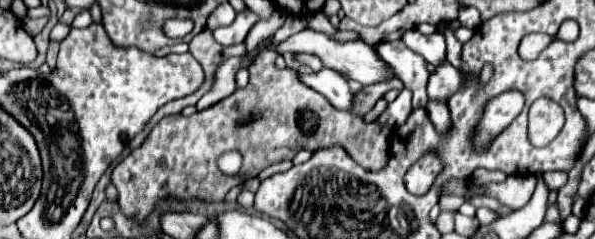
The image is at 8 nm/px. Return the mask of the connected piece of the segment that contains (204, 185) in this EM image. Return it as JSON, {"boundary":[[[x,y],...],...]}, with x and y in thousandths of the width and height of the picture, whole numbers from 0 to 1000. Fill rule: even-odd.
{"boundary":[[[445,205],[432,230],[429,264],[418,280],[418,347],[408,372],[398,372],[388,406],[378,423],[331,464],[318,490],[284,481],[271,498],[247,582],[230,615],[220,623],[213,665],[207,665],[190,707],[190,774],[200,799],[200,858],[210,900],[224,908],[230,933],[237,933],[261,866],[264,833],[274,833],[281,816],[294,816],[297,833],[348,833],[348,841],[375,841],[388,782],[412,766],[422,741],[432,741],[432,724],[459,682],[492,665],[499,632],[519,623],[533,632],[539,615],[553,607],[573,607],[610,707],[617,715],[640,715],[654,665],[654,540],[637,540],[630,515],[613,515],[603,490],[590,490],[590,473],[576,473],[573,456],[563,456],[539,389],[519,372],[499,331],[499,305],[492,289],[466,289],[462,251],[466,222],[459,205]],[[382,632],[402,632],[408,649],[408,690],[395,741],[378,741],[378,724],[368,715],[365,665],[368,649]]]}

